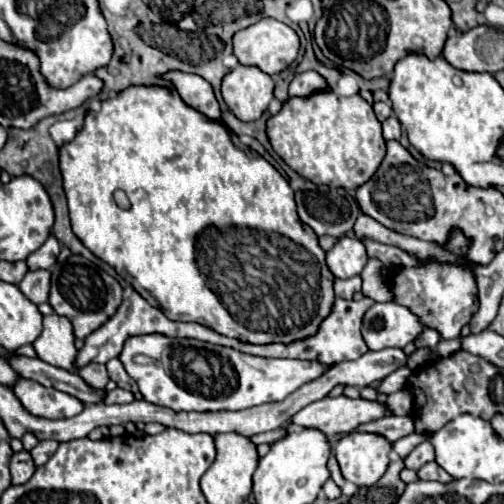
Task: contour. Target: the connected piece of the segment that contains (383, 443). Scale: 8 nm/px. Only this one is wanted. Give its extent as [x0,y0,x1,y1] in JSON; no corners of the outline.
[334,433,392,487]

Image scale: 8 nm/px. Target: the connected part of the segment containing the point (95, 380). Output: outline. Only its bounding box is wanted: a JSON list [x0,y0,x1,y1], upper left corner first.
[78,363,108,389]

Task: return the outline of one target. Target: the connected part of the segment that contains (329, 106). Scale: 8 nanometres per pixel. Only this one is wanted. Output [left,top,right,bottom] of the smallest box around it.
[268,91,386,189]

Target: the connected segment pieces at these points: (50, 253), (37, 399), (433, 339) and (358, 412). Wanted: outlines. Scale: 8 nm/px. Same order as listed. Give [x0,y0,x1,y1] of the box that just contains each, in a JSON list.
[[26,235,60,271],[12,379,84,419],[414,329,442,349],[288,395,390,435]]

